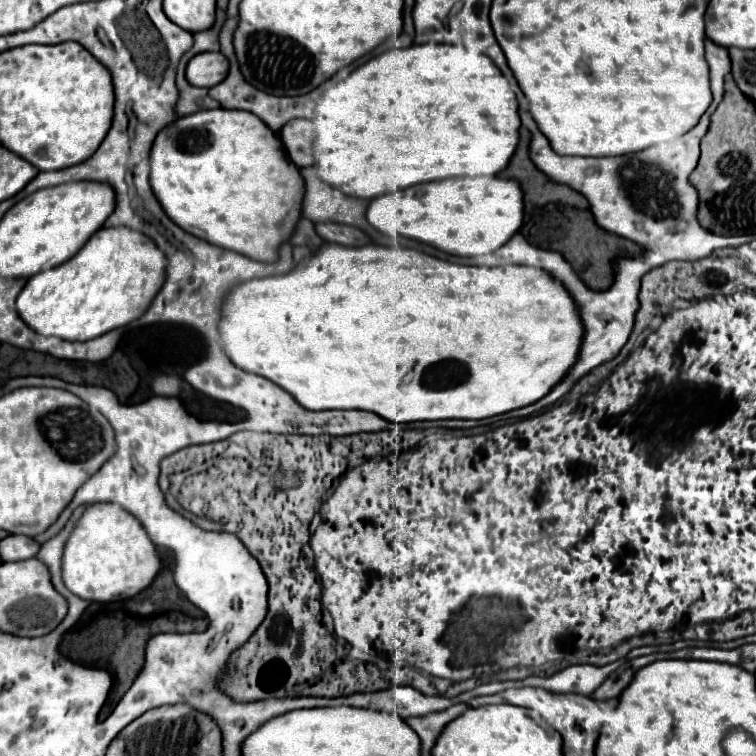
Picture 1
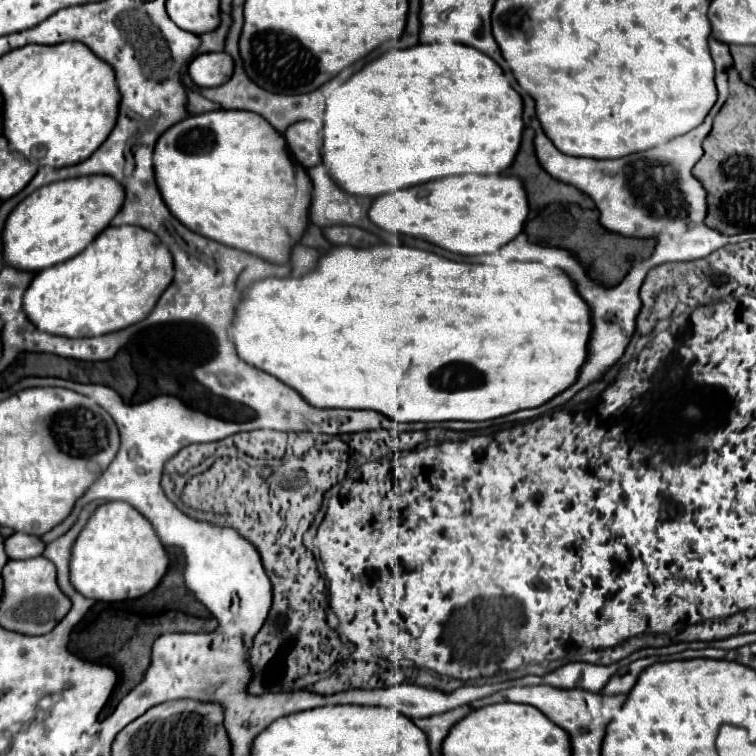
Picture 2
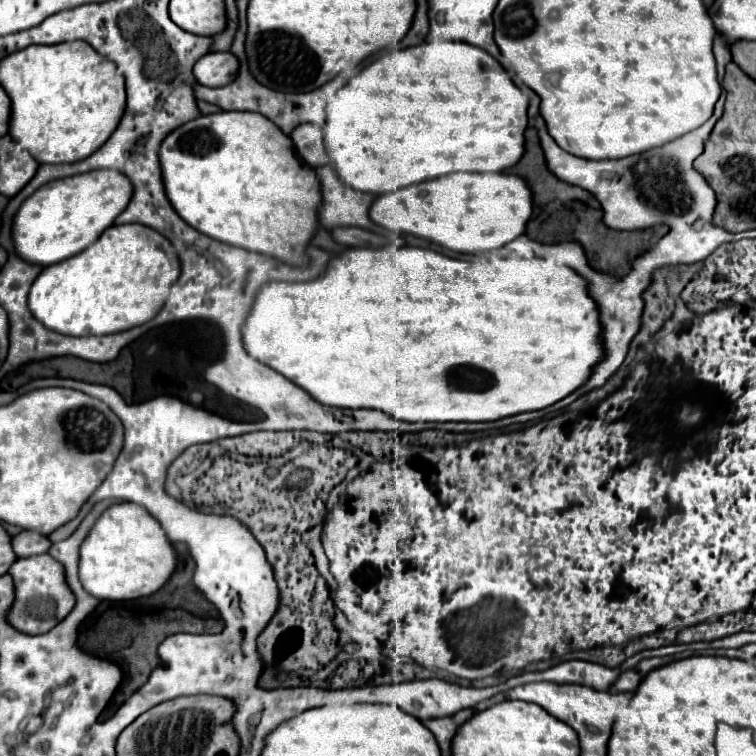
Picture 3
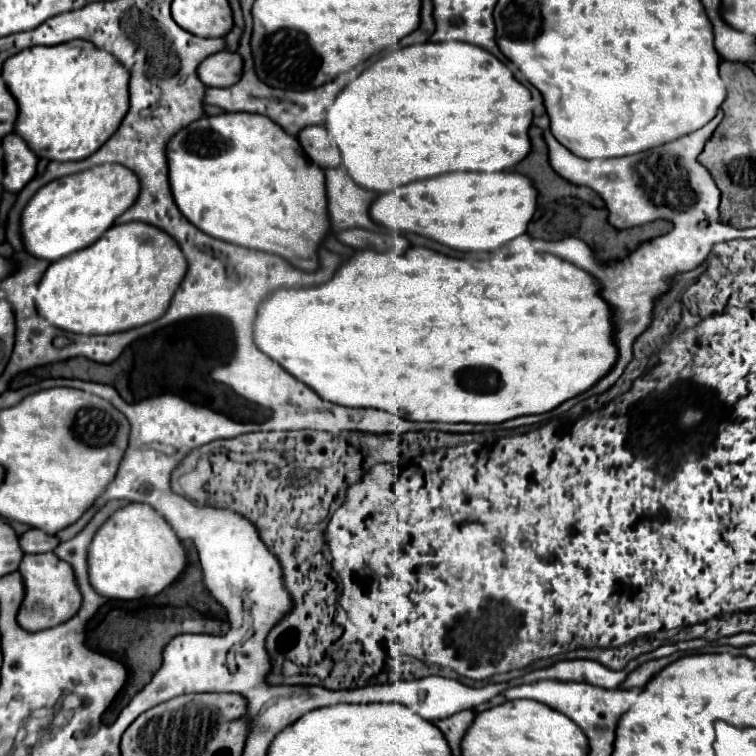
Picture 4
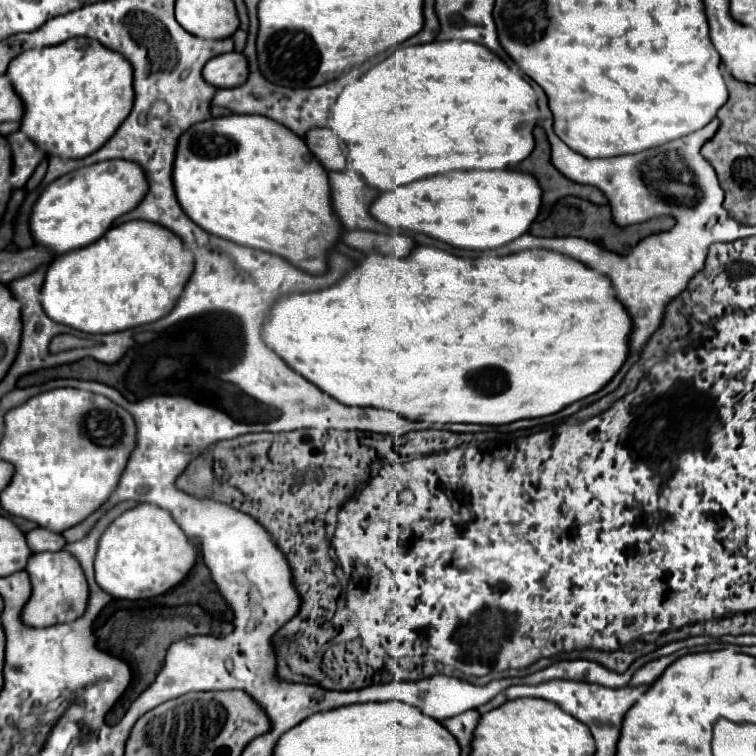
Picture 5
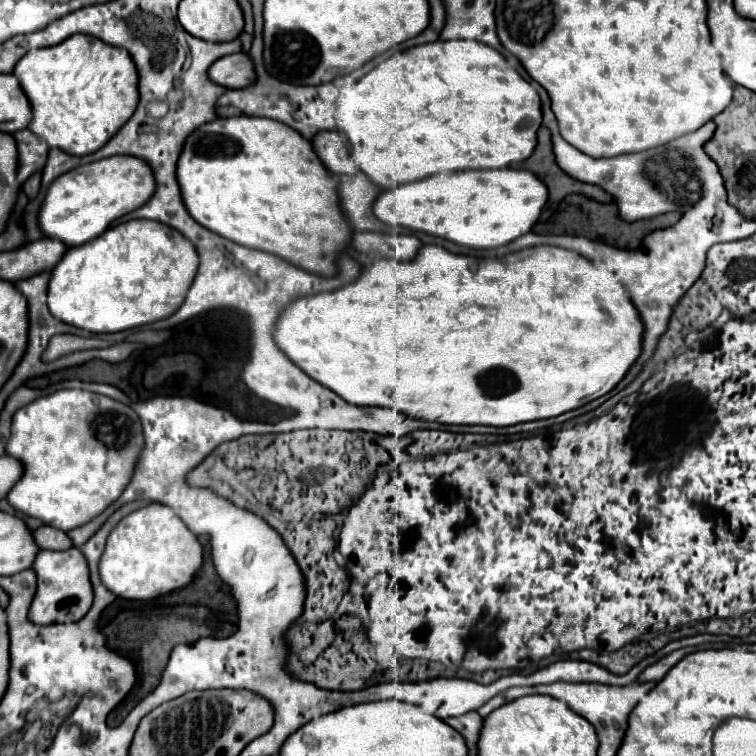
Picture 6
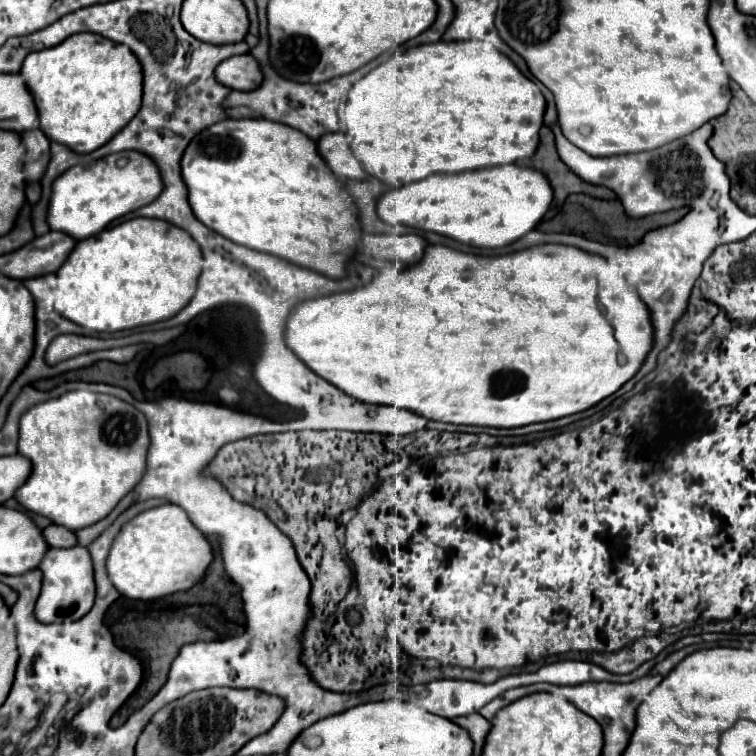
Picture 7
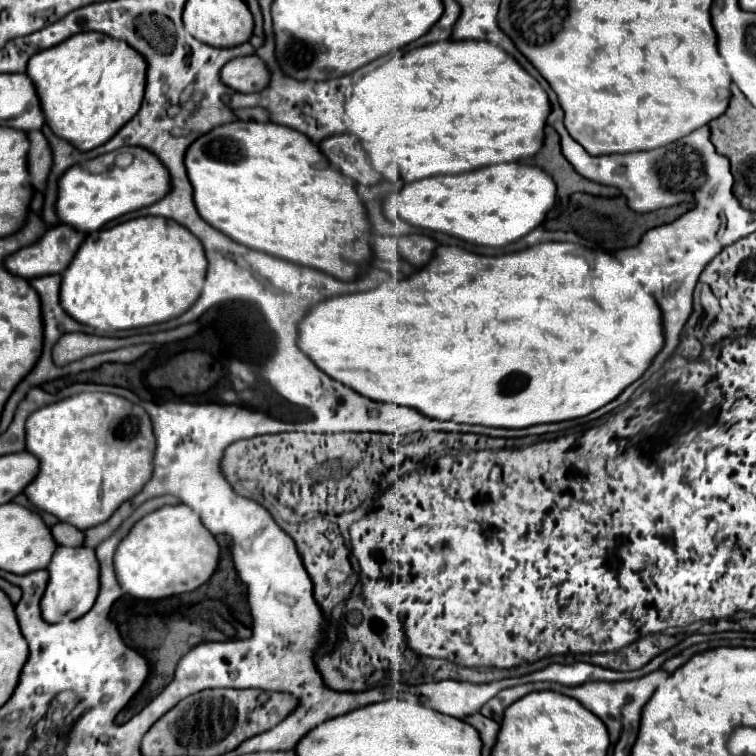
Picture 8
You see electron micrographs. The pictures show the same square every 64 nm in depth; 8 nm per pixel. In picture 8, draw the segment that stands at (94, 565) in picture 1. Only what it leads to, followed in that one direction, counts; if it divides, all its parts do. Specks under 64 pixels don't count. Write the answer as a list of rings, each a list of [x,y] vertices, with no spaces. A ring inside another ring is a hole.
[[[184,504],[162,506],[140,518],[122,538],[114,554],[114,572],[122,590],[134,598],[158,600],[192,592],[216,570],[220,548],[214,536],[200,524],[196,512]]]

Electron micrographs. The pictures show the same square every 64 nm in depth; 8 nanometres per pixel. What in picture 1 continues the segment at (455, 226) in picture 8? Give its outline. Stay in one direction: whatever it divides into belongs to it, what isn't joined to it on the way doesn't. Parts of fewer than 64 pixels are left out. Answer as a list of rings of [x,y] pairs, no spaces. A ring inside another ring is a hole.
[[[462,176],[378,196],[366,210],[372,228],[386,236],[406,236],[452,256],[484,256],[506,244],[524,216],[522,190],[516,180],[496,176]]]

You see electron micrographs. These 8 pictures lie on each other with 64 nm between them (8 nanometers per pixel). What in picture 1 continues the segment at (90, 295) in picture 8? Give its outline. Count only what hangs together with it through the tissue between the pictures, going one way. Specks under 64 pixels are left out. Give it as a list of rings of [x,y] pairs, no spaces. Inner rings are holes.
[[[100,228],[78,250],[76,256],[56,268],[28,278],[16,300],[16,310],[18,316],[42,336],[54,336],[70,342],[86,342],[136,320],[136,316],[140,316],[148,308],[152,296],[156,296],[156,292],[160,290],[160,284],[164,282],[164,268],[164,254],[142,232],[130,228]]]

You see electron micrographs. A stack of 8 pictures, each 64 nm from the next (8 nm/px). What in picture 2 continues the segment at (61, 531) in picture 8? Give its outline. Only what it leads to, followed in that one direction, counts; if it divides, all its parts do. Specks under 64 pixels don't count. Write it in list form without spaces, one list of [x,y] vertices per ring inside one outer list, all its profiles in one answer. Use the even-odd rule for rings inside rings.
[[[18,532],[4,540],[4,550],[10,560],[40,556],[44,552],[44,548],[46,548],[46,544],[40,538],[28,536],[28,534],[18,534]]]

